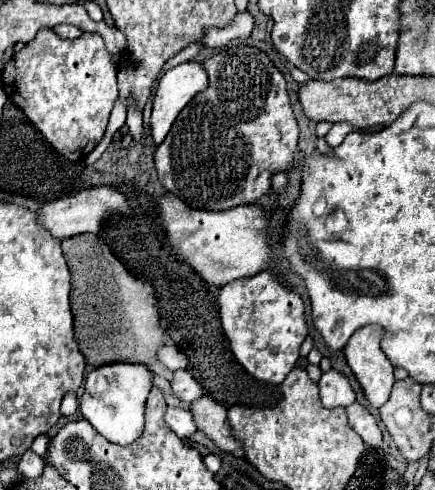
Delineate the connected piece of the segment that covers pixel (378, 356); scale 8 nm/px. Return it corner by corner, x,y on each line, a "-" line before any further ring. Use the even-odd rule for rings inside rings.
376,324
364,326
364,328
354,332
354,336
350,338
350,342
348,342
346,350
344,350
346,362
352,368
356,380
362,386
364,396
366,396
366,400
368,400
368,404
372,408
380,408
390,398
392,384
394,384
394,366
392,366
392,362
386,358
386,354
380,348
382,334
384,334
384,330
380,326
376,326

